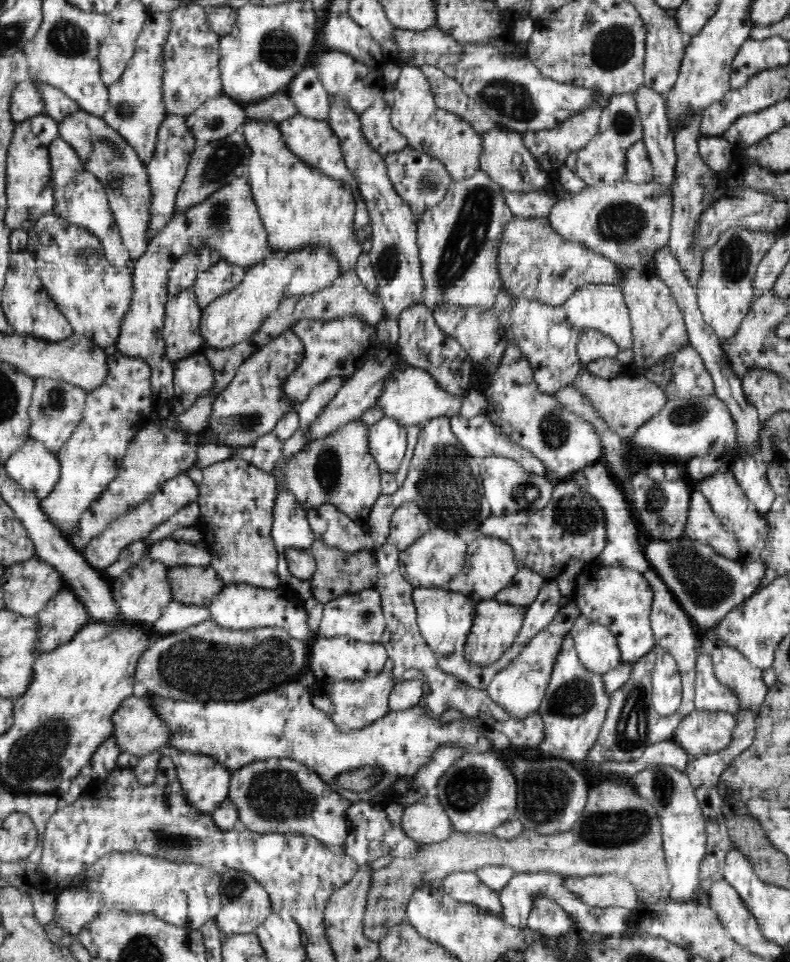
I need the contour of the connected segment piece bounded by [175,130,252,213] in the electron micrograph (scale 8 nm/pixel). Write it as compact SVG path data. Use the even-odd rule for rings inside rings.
M241 130L234 131L223 139L195 147L187 166L187 173L175 198L175 212L186 212L190 207L200 204L218 188L228 186L234 178L246 176L252 150L246 143Z

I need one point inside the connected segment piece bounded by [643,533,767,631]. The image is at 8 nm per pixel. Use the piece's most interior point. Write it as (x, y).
(708, 586)

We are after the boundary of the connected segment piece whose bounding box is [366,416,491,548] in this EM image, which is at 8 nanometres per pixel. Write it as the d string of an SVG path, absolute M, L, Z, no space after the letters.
M443 416L422 424L419 442L402 486L396 492L380 494L368 516L366 527L376 548L387 541L394 511L404 503L416 502L436 526L458 533L465 540L478 534L478 528L491 515L484 494L480 459L470 456L451 428L451 417Z

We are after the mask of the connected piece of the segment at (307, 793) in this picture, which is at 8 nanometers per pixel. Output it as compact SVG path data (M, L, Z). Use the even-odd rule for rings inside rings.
M294 759L258 760L240 768L240 771L232 771L228 800L238 812L238 826L241 830L256 832L257 835L307 835L320 841L336 855L345 852L348 837L346 816L351 803L328 785L323 777Z

